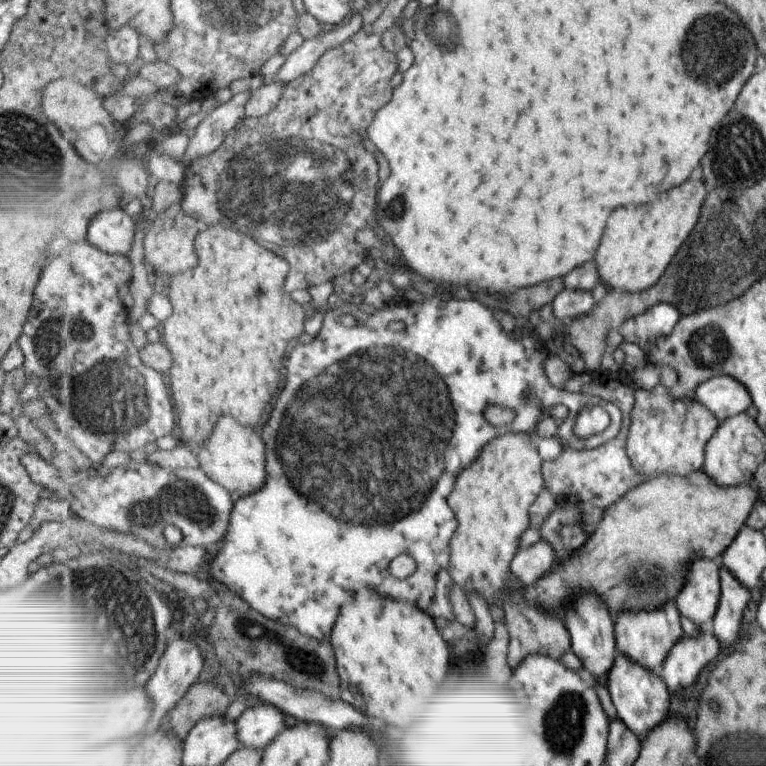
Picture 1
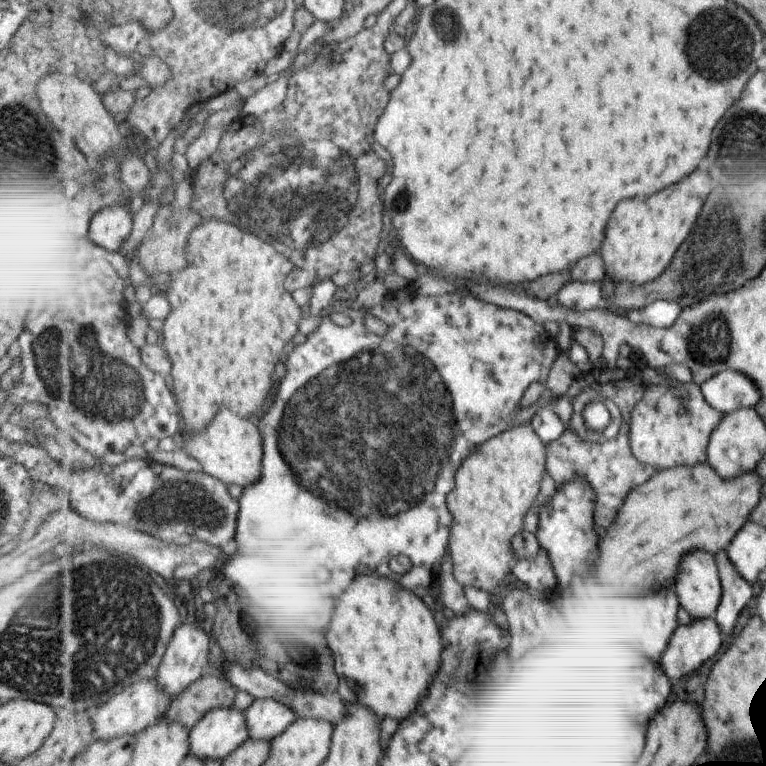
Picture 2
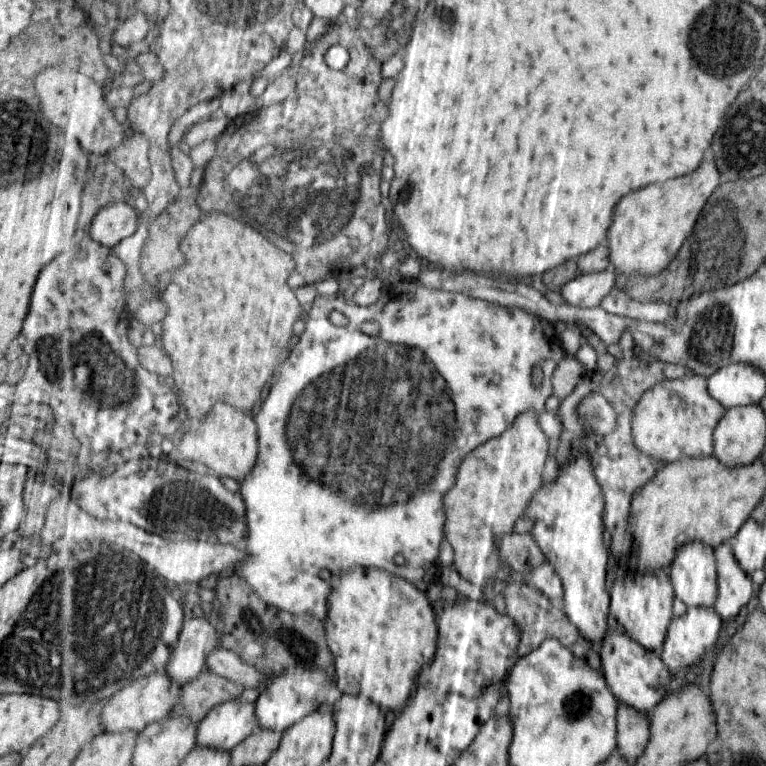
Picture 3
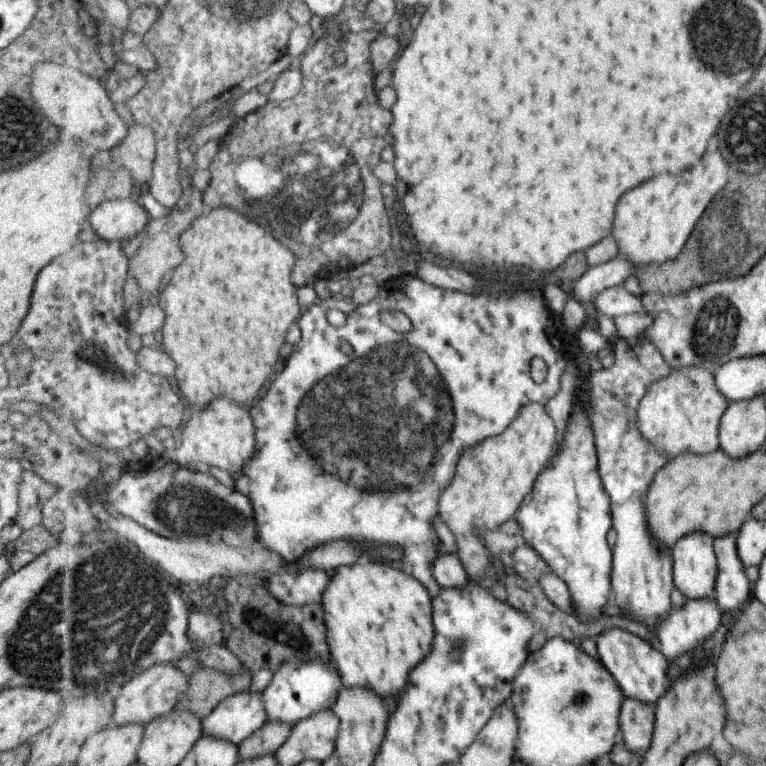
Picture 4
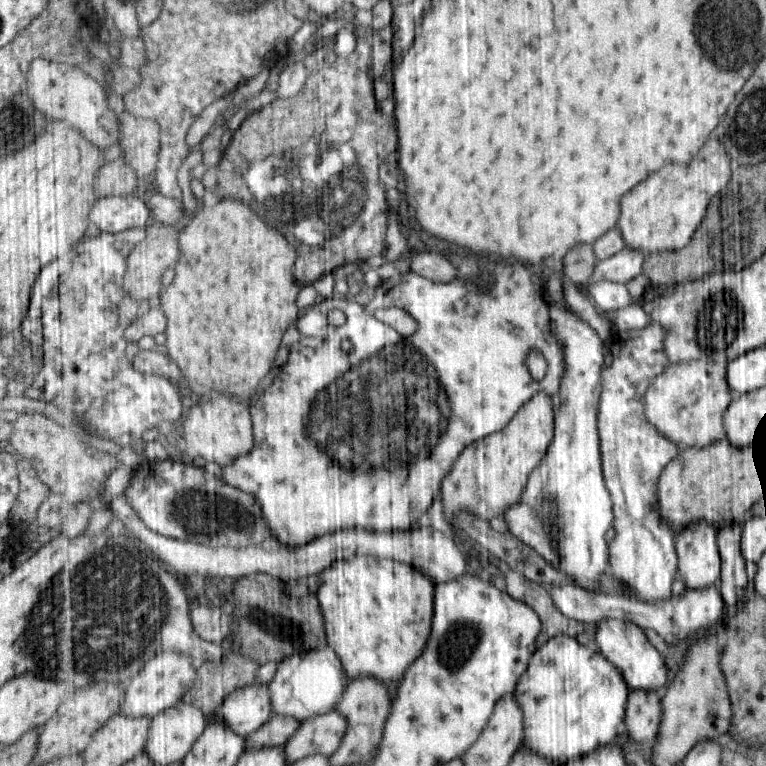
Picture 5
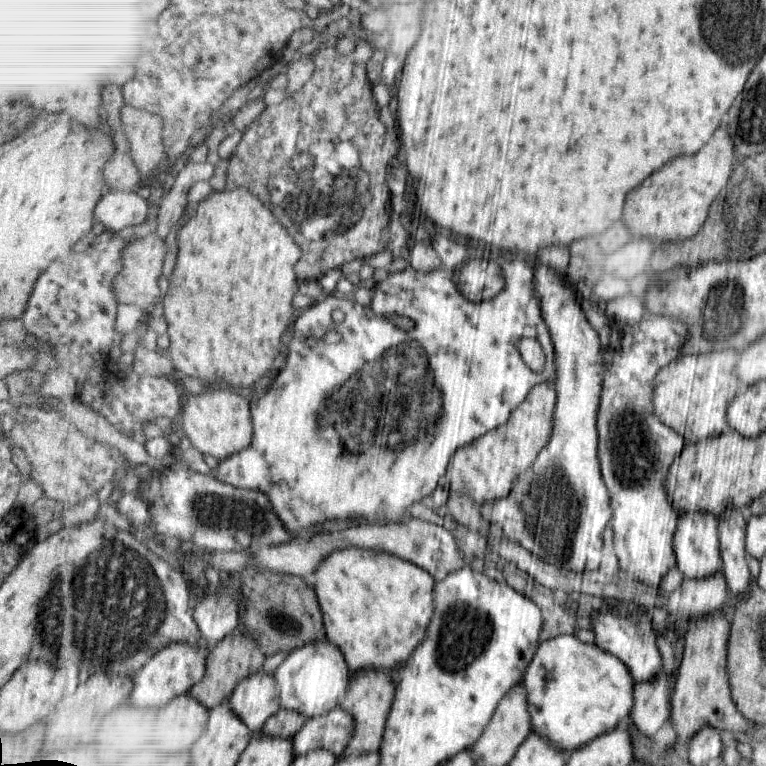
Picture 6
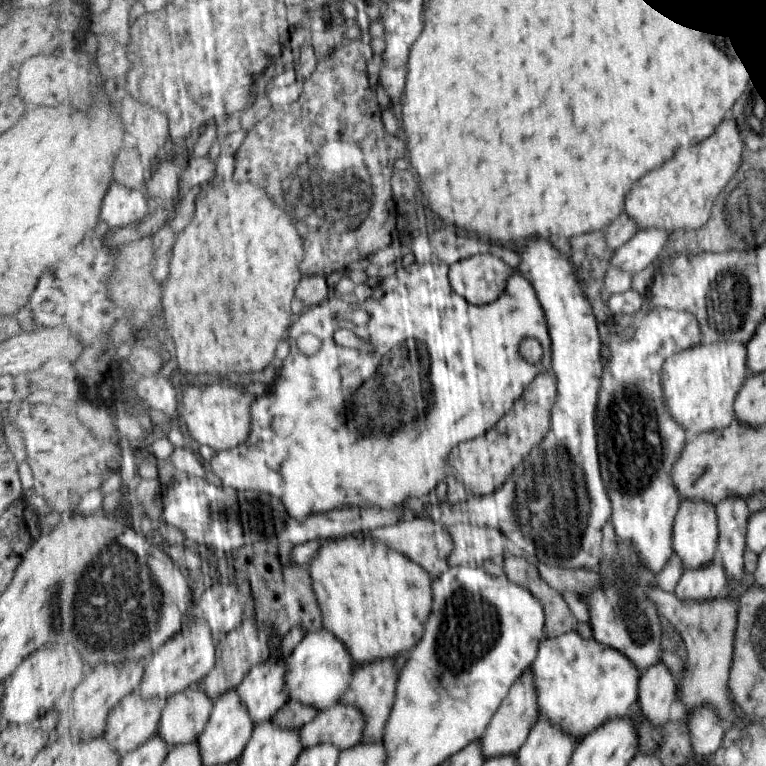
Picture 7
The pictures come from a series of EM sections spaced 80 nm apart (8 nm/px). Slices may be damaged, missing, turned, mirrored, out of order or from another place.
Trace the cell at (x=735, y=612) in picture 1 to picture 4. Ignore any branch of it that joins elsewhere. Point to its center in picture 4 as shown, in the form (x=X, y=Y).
(x=733, y=589)

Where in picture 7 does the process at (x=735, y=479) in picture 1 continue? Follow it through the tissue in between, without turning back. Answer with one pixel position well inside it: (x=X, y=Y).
(x=761, y=398)

